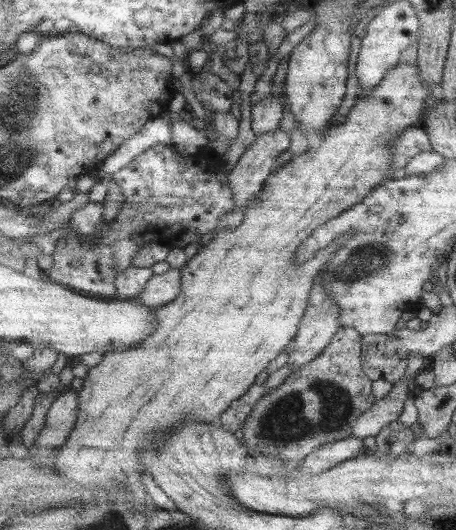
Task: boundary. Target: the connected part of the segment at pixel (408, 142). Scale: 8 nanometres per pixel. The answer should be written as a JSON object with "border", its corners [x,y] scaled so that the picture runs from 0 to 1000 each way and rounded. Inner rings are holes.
{"border":[[[904,238],[879,251],[866,266],[857,266],[862,277],[862,315],[857,330],[882,330],[886,317],[921,289],[950,285],[950,266],[930,238]]]}

